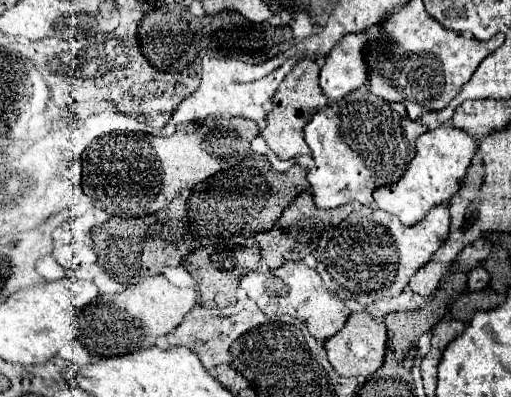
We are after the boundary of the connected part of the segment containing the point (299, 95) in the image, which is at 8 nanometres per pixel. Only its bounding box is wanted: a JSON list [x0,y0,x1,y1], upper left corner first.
[262,83,328,159]

